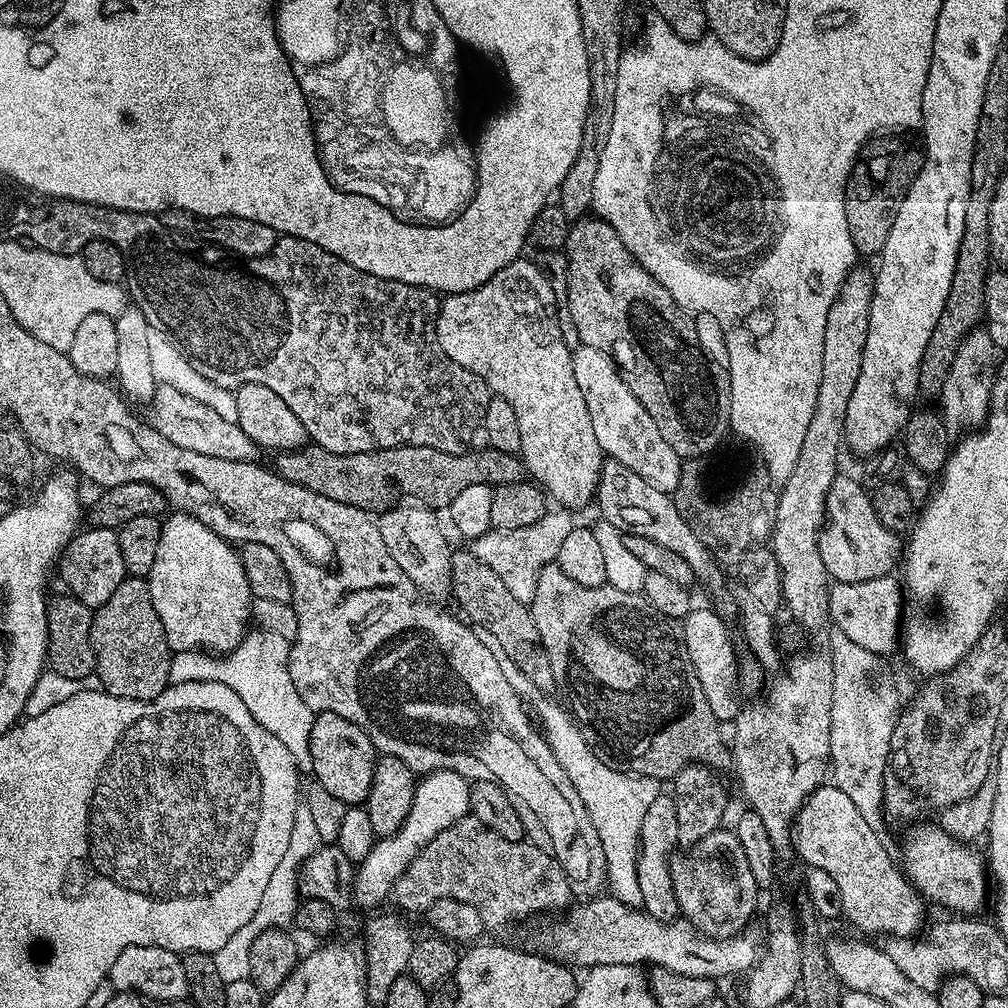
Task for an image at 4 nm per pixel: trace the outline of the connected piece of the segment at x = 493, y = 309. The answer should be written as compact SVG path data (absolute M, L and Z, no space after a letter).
M517 258L502 266L494 278L473 292L445 295L436 313L436 341L440 343L441 352L458 362L458 366L482 377L488 383L489 392L506 398L506 402L514 406L518 430L522 430L519 455L527 475L557 505L577 510L593 503L606 457L594 435L586 398L582 398L582 390L578 390L578 381L574 378L573 351L567 348L559 330L558 297L552 291L552 281L541 272L539 263L532 261L531 264L524 259Z

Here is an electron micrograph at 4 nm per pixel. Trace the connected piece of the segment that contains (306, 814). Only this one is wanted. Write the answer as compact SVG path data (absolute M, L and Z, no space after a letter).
M301 802L296 806L294 826L290 830L290 843L286 845L286 854L282 854L282 862L278 862L274 875L266 885L266 891L262 893L262 902L258 902L258 910L254 910L254 918L250 918L246 926L239 928L225 944L218 946L218 950L211 953L222 982L229 984L248 979L248 955L254 940L266 930L284 928L295 921L296 909L302 903L300 870L314 853L320 851L321 847L322 841L318 838L314 817L311 816L307 803Z

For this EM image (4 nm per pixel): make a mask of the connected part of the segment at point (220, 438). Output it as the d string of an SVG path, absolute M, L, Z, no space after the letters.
M161 387L151 401L150 407L152 407L151 427L157 428L166 438L170 438L170 442L186 450L227 460L255 461L257 459L257 444L240 429L240 425L235 420L222 418L222 414L215 412L209 404L198 402L182 394L177 388Z

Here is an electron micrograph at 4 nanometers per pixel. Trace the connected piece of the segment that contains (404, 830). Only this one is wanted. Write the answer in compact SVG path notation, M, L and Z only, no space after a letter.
M429 772L417 783L414 802L406 822L393 836L377 839L372 853L359 861L358 871L354 876L354 894L366 904L376 904L379 900L389 899L393 885L408 864L435 835L446 830L454 822L469 815L468 793L469 781L457 772Z

